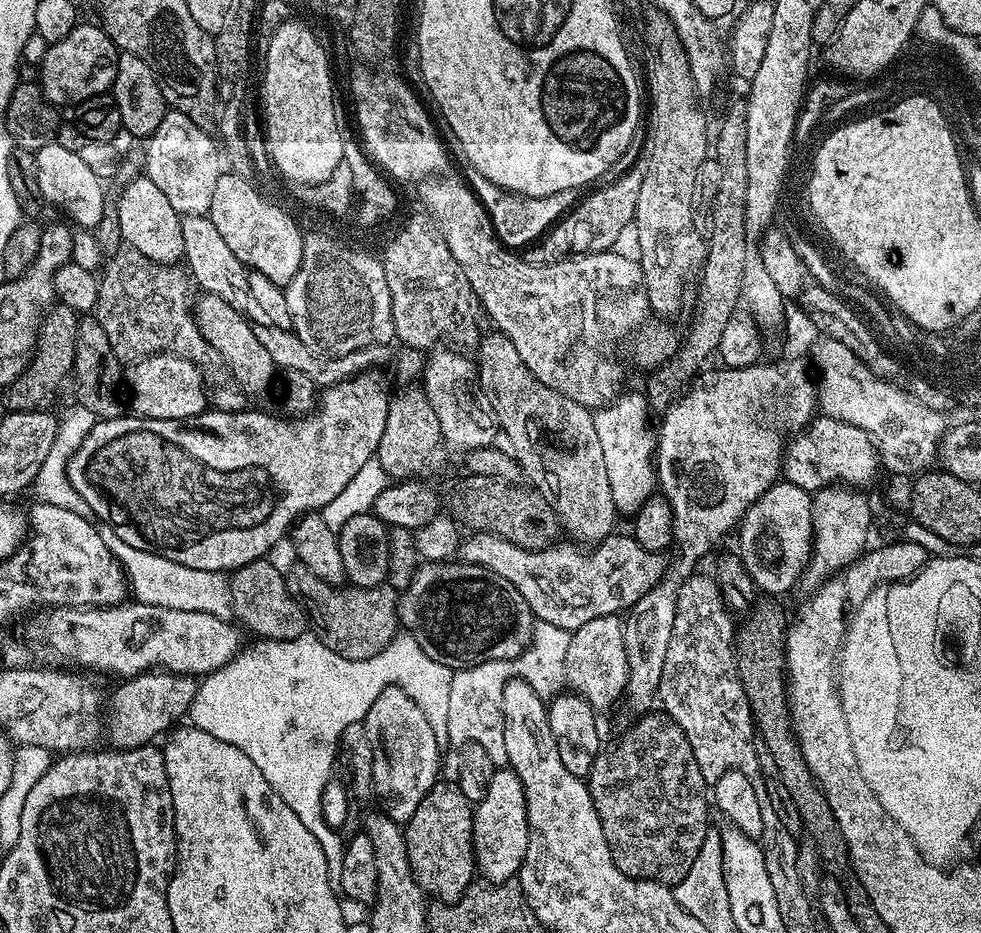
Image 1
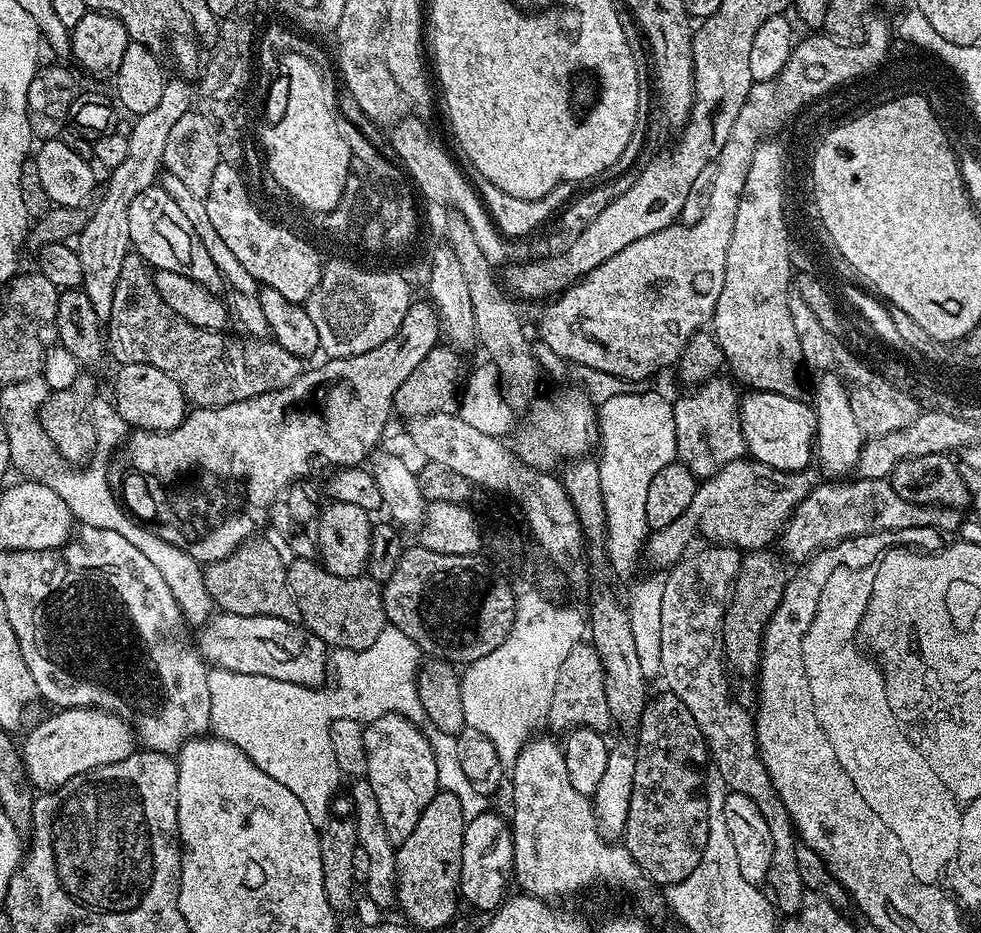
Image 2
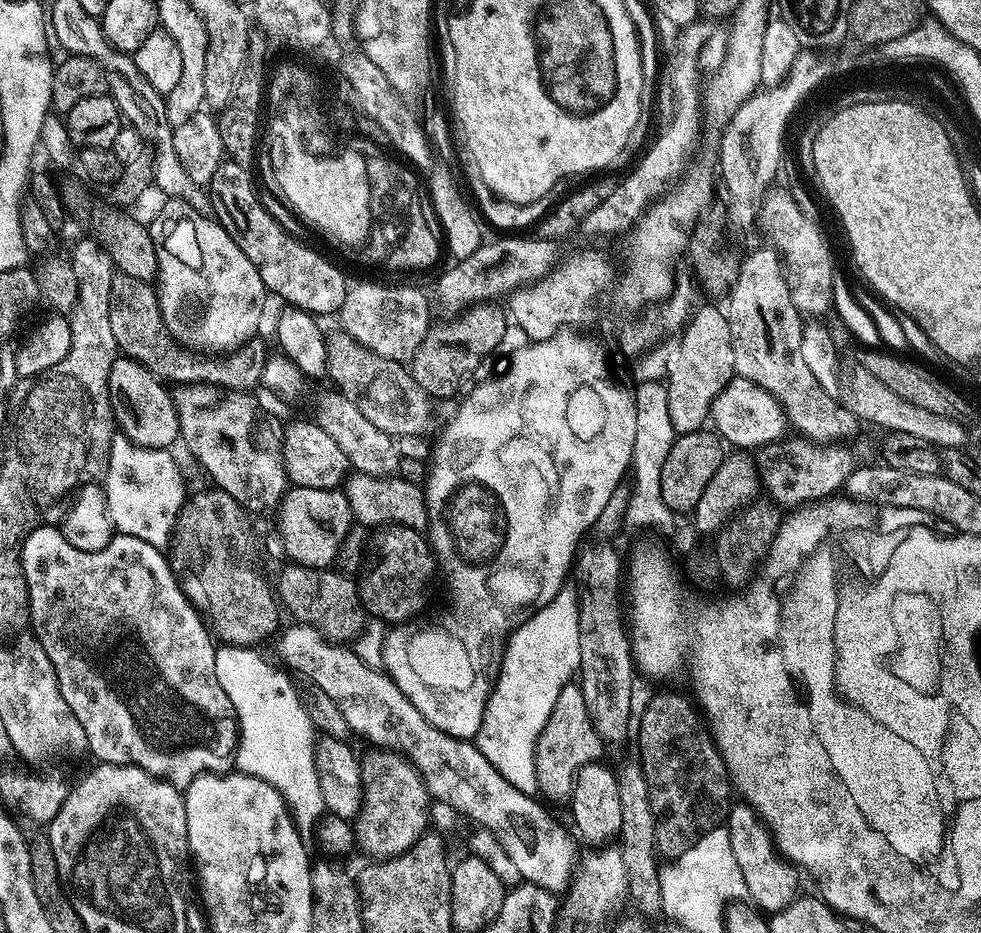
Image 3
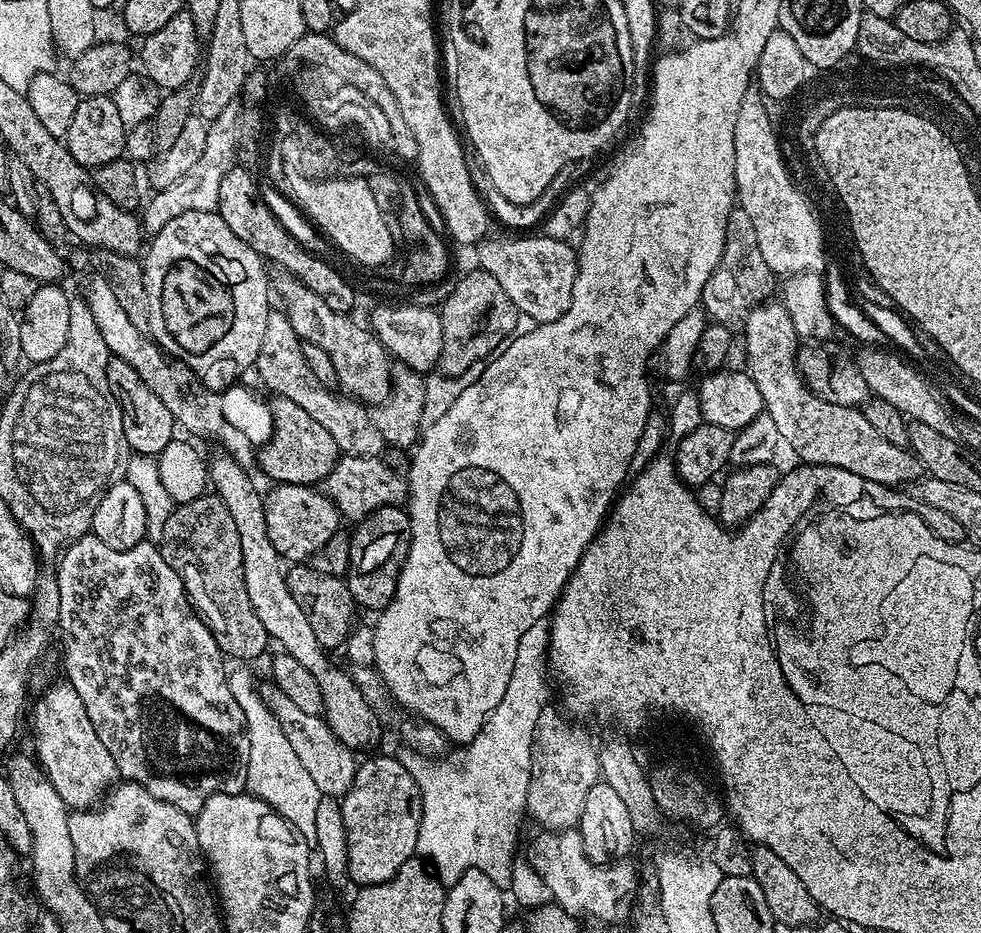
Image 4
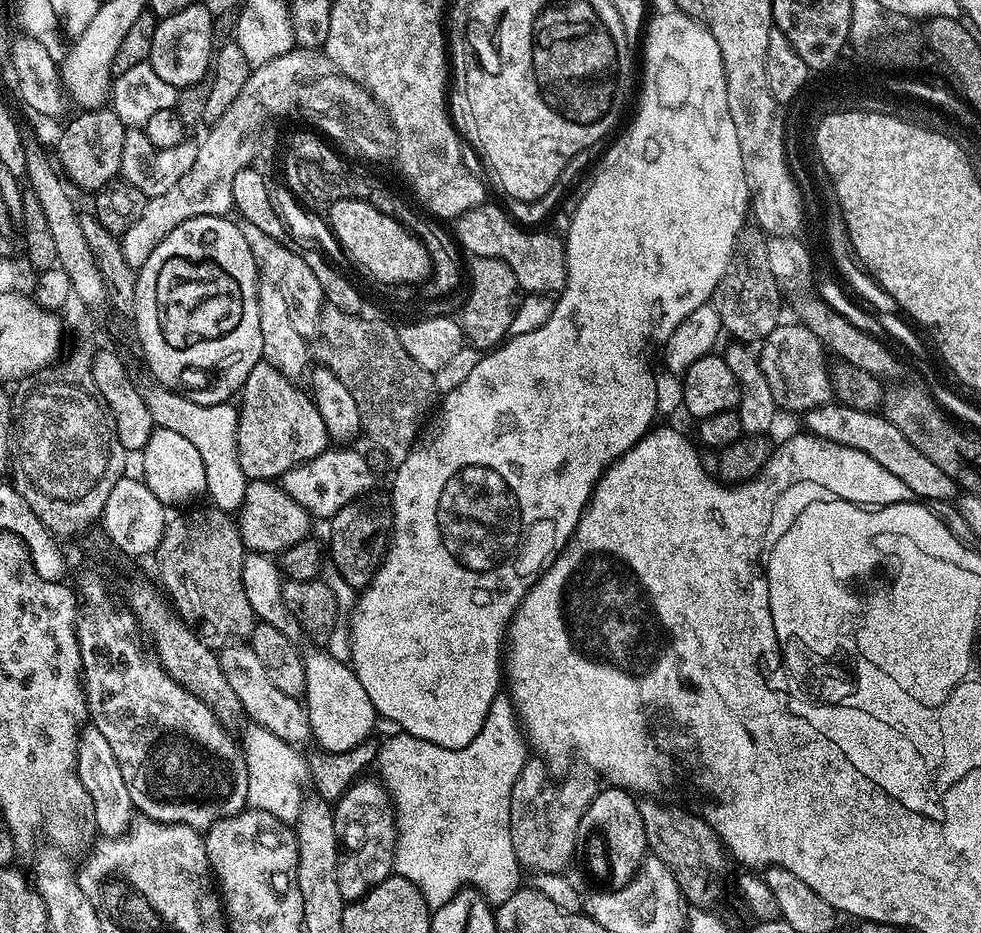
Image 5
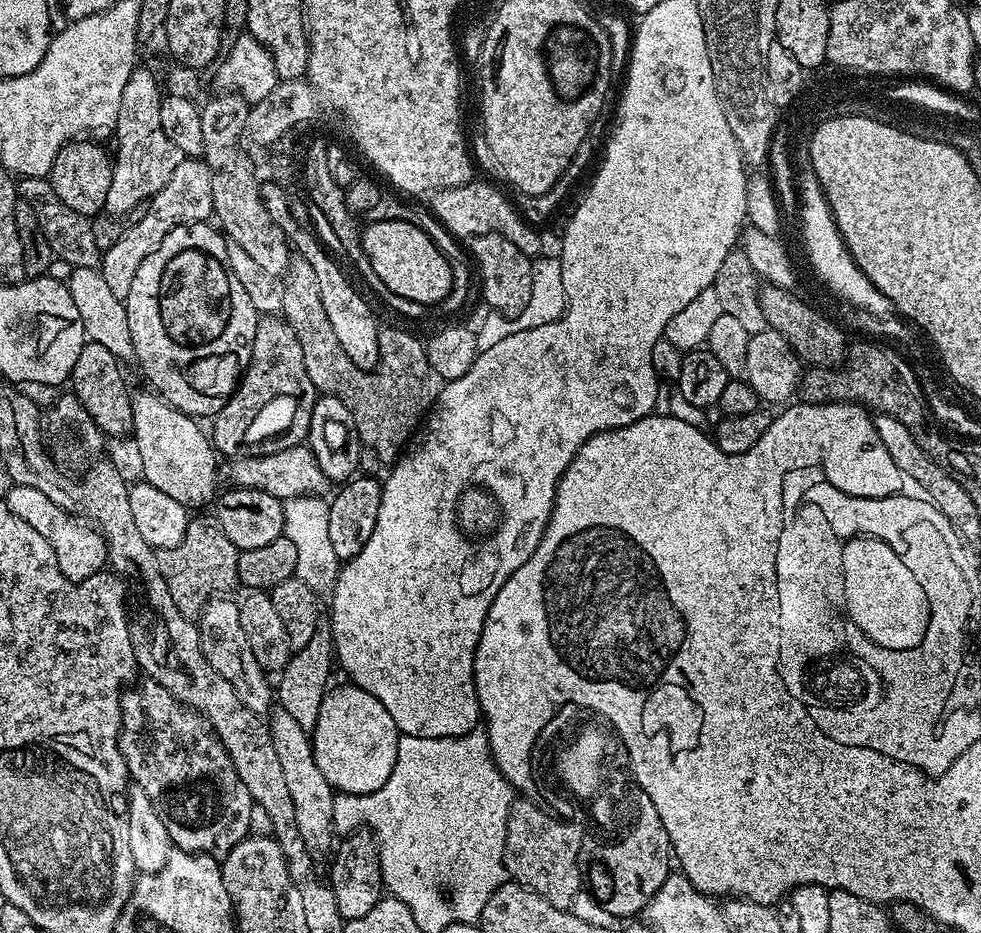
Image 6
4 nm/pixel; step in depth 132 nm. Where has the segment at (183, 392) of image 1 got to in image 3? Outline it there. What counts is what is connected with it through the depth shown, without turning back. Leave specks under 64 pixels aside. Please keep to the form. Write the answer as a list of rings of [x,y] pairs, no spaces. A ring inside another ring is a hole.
[[[117,355],[114,366],[110,366],[108,393],[115,423],[123,435],[129,436],[143,448],[171,449],[172,443],[180,440],[176,404],[172,401],[172,392],[164,388],[167,388],[165,381],[151,372],[145,364],[139,364],[128,356]]]

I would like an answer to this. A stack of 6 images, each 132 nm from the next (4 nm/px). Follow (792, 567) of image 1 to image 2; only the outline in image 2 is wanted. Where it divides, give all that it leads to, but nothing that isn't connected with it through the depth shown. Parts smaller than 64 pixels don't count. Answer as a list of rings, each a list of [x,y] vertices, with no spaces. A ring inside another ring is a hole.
[[[852,479],[847,482],[828,482],[832,484],[817,483],[806,494],[806,498],[802,498],[778,536],[779,551],[785,557],[788,555],[792,560],[803,562],[842,540],[870,536],[876,532],[898,534],[909,528],[930,527],[949,534],[960,528],[961,509],[907,501],[888,480]]]

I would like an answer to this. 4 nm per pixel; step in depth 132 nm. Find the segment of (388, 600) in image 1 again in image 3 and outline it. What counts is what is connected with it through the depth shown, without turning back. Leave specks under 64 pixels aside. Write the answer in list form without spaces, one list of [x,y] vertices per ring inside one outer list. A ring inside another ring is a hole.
[[[291,562],[285,563],[284,566],[280,577],[274,580],[274,591],[283,611],[287,615],[289,612],[293,621],[318,630],[318,634],[328,640],[355,641],[363,632],[366,623],[364,603],[357,581],[351,575],[332,568],[311,568]]]

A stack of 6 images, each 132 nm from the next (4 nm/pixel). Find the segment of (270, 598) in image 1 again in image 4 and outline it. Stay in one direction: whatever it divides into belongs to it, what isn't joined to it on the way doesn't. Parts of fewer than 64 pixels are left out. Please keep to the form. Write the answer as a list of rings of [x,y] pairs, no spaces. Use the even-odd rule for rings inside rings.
[[[205,494],[175,505],[170,518],[166,518],[166,526],[162,526],[158,547],[170,570],[182,578],[193,608],[214,634],[214,642],[218,642],[225,657],[258,659],[270,645],[270,637],[250,606],[242,570],[241,539],[219,497]]]

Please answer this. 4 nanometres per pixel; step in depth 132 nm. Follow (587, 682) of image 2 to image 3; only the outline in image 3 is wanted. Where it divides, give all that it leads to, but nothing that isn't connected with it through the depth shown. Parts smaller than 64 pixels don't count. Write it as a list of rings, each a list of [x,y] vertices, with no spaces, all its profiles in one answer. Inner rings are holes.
[[[569,682],[562,686],[558,699],[554,701],[554,710],[542,730],[536,743],[536,783],[539,791],[553,792],[556,796],[571,797],[572,783],[576,780],[578,770],[599,761],[606,748],[600,739],[598,730],[592,721],[586,698],[582,696],[579,683]]]

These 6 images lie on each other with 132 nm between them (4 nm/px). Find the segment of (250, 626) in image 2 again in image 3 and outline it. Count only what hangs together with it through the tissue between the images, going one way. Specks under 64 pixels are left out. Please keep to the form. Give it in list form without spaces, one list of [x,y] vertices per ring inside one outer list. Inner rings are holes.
[[[292,622],[289,625],[288,629],[285,627],[279,633],[280,641],[276,644],[276,652],[281,660],[279,663],[289,673],[309,680],[316,692],[326,694],[326,698],[333,700],[338,710],[342,710],[342,718],[346,718],[349,733],[356,735],[357,732],[362,739],[369,740],[369,745],[391,748],[393,752],[400,753],[416,766],[418,774],[428,788],[428,795],[433,801],[441,800],[442,803],[449,804],[462,815],[469,816],[474,820],[475,825],[490,829],[497,836],[501,846],[505,848],[511,861],[514,862],[521,881],[537,884],[549,890],[560,890],[560,887],[563,889],[569,885],[574,876],[574,861],[578,856],[578,848],[572,845],[568,837],[563,836],[559,824],[544,813],[544,808],[535,800],[537,798],[535,795],[510,786],[510,782],[502,778],[498,770],[494,770],[488,757],[477,750],[472,740],[459,740],[435,728],[418,711],[414,702],[410,702],[406,694],[398,690],[398,686],[390,676],[362,662],[362,658],[353,649],[352,652],[348,649],[351,647],[328,640],[322,634],[318,634],[318,630],[305,624]]]

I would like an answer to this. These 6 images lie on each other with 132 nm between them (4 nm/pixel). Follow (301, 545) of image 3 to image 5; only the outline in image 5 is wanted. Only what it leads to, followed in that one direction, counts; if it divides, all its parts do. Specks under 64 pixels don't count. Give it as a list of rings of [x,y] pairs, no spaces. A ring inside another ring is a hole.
[[[271,480],[248,481],[245,500],[242,502],[238,511],[238,527],[244,547],[249,553],[282,553],[290,546],[309,539],[311,532],[308,531],[311,530],[312,524],[314,525],[313,517],[309,516],[305,508],[298,506],[298,502],[294,502],[294,498],[290,498],[290,494],[286,494],[286,490],[282,490],[279,483]]]

